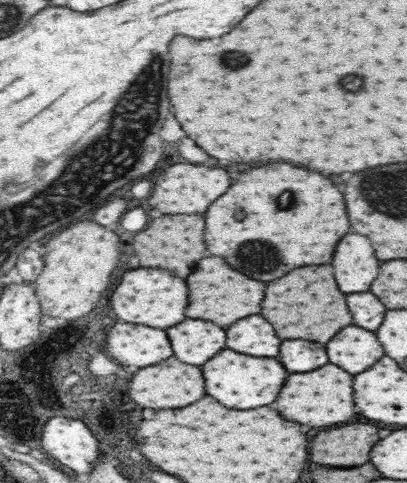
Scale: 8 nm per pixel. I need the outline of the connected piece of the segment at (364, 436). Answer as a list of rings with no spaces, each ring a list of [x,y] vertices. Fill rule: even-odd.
[[[349,423],[317,433],[309,445],[309,459],[317,465],[355,467],[365,465],[369,449],[379,441],[377,427],[363,423]]]

